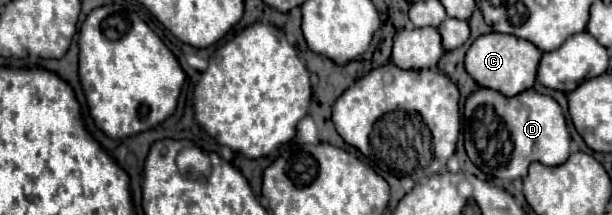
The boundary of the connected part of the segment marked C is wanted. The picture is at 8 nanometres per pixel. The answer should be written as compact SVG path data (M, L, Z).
M490 32L472 42L466 52L466 72L478 82L478 86L492 88L504 96L516 96L536 82L536 68L540 62L542 52L522 38L514 38L512 34L498 34Z

